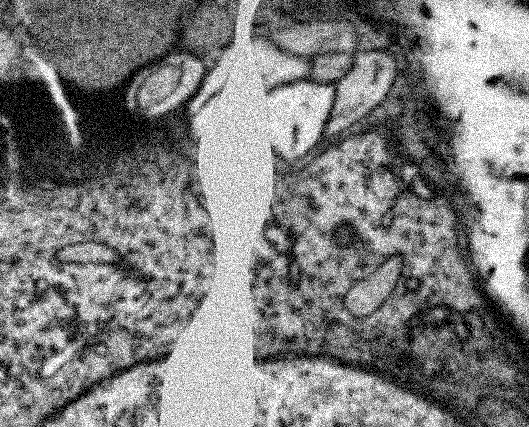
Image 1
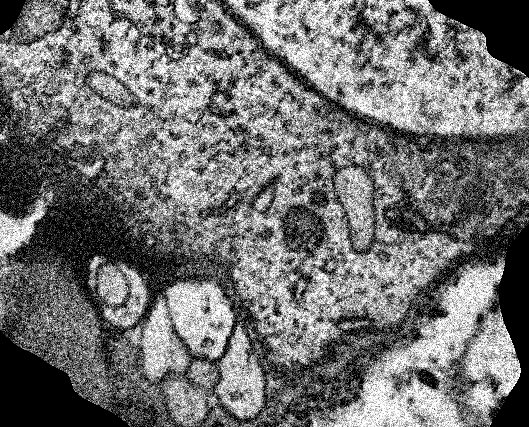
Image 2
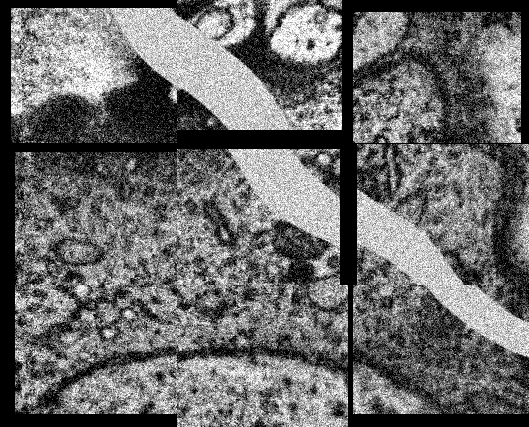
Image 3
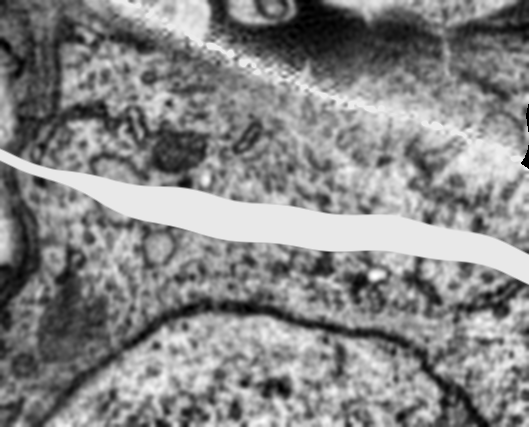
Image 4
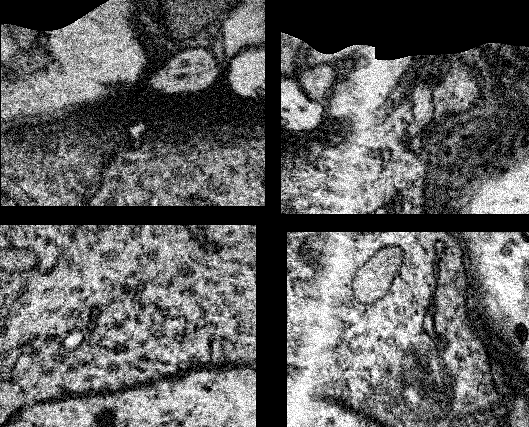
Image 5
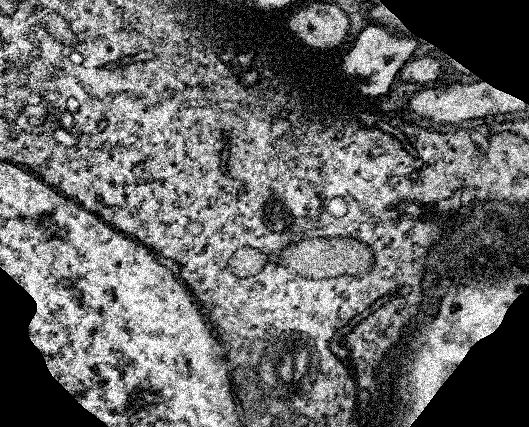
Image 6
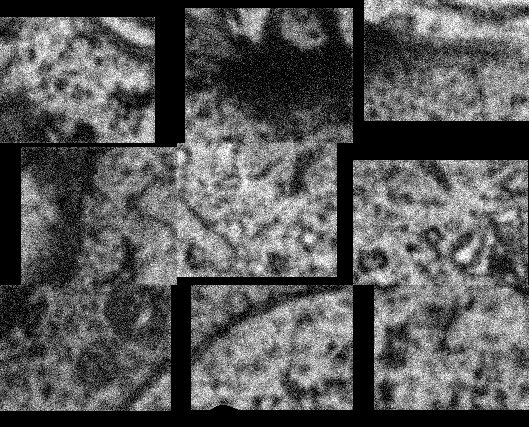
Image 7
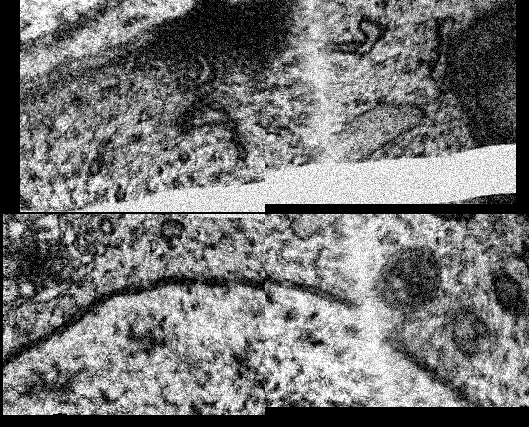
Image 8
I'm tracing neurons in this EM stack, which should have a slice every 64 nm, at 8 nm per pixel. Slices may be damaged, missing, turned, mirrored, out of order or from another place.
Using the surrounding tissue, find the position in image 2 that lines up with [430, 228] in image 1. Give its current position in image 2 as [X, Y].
[377, 283]

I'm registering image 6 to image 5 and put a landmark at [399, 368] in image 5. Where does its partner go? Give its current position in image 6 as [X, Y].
[275, 340]

